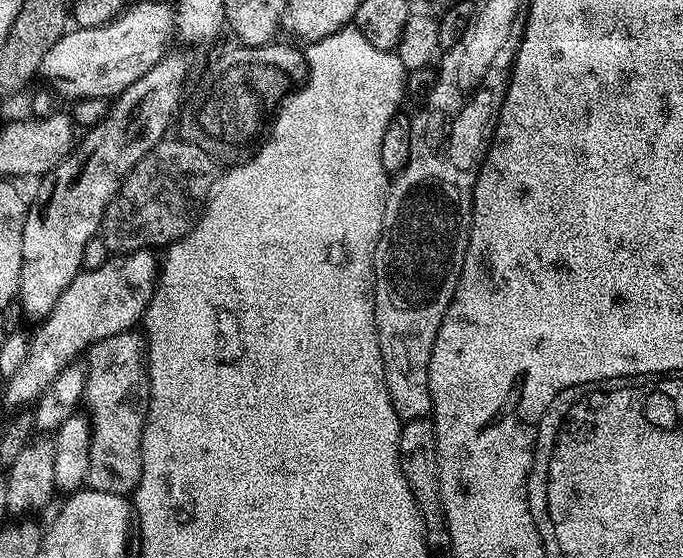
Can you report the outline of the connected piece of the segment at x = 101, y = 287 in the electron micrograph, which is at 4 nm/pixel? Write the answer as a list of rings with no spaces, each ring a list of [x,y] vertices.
[[[151,247],[133,252],[113,255],[105,264],[97,268],[81,270],[65,292],[61,294],[48,316],[39,321],[40,329],[33,335],[28,354],[22,366],[7,379],[4,400],[12,410],[20,410],[33,405],[40,396],[66,370],[76,356],[114,334],[131,332],[144,319],[150,298],[156,289],[156,281],[161,275],[161,261]]]

